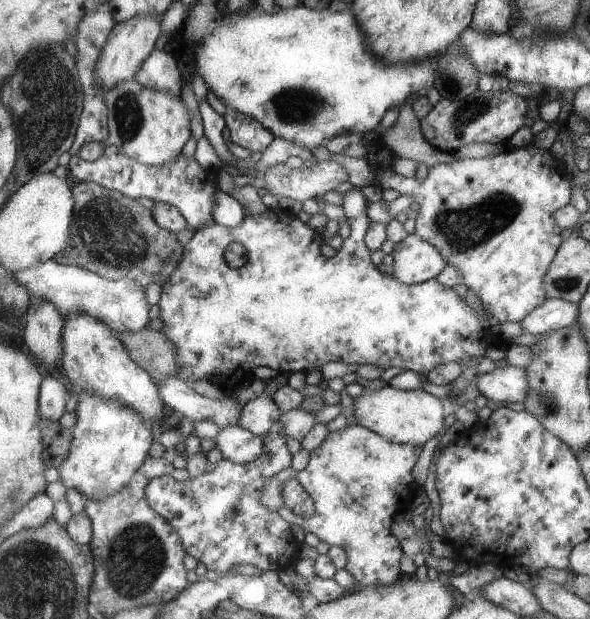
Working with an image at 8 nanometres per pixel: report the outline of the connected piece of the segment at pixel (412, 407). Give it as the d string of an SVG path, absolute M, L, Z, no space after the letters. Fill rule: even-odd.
M387 384L378 391L366 388L362 396L356 397L349 420L372 429L392 442L420 446L444 430L444 418L442 399L422 389L407 391Z

